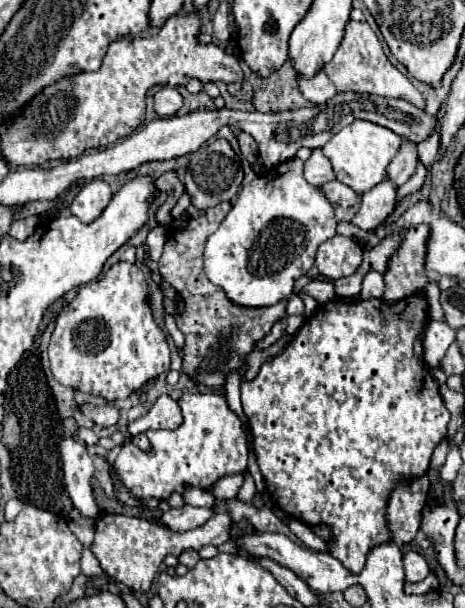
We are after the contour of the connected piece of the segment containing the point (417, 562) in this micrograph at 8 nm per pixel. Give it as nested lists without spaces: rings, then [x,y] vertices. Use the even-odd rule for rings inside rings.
[[[408,551],[404,555],[404,571],[406,571],[406,581],[418,583],[428,577],[430,567],[428,567],[424,555],[420,555],[418,551]]]

